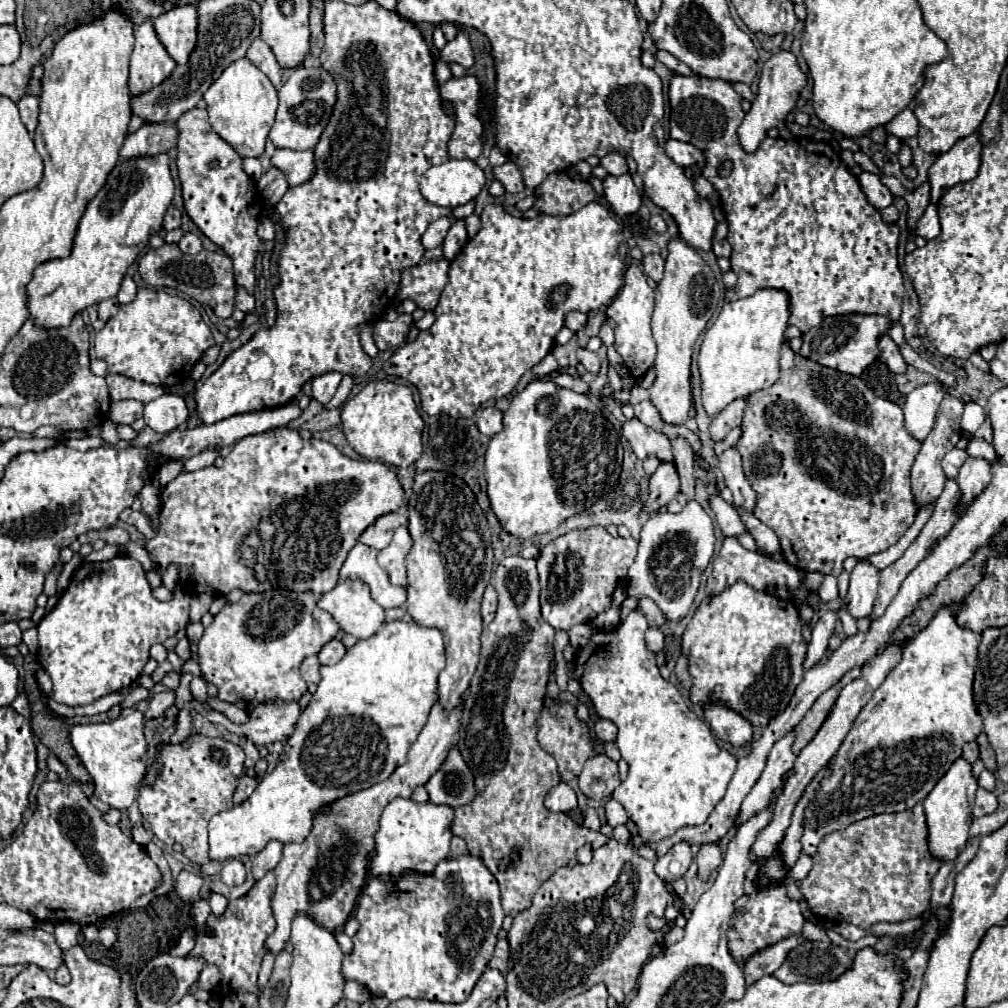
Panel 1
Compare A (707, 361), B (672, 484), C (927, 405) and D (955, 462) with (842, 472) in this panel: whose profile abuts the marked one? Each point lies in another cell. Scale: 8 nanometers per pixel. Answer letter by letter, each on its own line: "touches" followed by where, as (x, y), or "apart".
A: touches (778, 371)
B: apart
C: touches (907, 429)
D: apart

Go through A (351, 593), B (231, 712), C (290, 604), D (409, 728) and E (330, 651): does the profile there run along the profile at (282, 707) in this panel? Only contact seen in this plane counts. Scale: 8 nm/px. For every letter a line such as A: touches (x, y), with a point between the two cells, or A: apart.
A: apart
B: touches (229, 719)
C: touches (273, 699)
D: touches (294, 728)
E: apart

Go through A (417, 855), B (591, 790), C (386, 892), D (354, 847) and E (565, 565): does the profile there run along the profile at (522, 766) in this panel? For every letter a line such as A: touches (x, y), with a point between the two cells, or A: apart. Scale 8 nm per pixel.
A: touches (451, 823)
B: apart
C: touches (494, 877)
D: touches (459, 726)
E: touches (539, 599)

